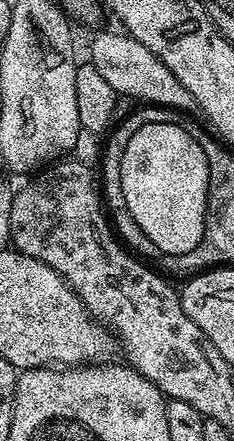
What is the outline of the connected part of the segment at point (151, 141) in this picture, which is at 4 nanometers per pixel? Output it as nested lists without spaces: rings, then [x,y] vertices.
[[[150,123],[137,131],[121,158],[121,189],[128,212],[163,256],[184,256],[201,242],[207,213],[209,166],[182,123]]]

